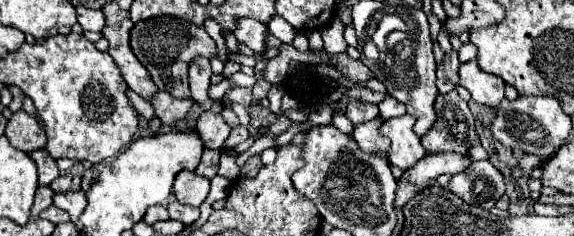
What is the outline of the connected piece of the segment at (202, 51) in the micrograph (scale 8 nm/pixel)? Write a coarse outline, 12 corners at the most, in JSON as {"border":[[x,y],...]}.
{"border":[[174,16],[134,24],[130,48],[160,90],[188,98],[194,56],[218,56]]}

